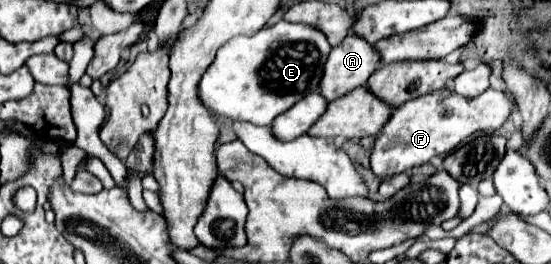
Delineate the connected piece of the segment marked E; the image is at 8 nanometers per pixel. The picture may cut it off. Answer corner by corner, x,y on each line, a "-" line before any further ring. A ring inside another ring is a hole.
279,21
253,35
239,35
227,41
199,83
199,97
215,117
269,125
299,99
319,89
321,61
325,65
331,45
323,31
305,25

